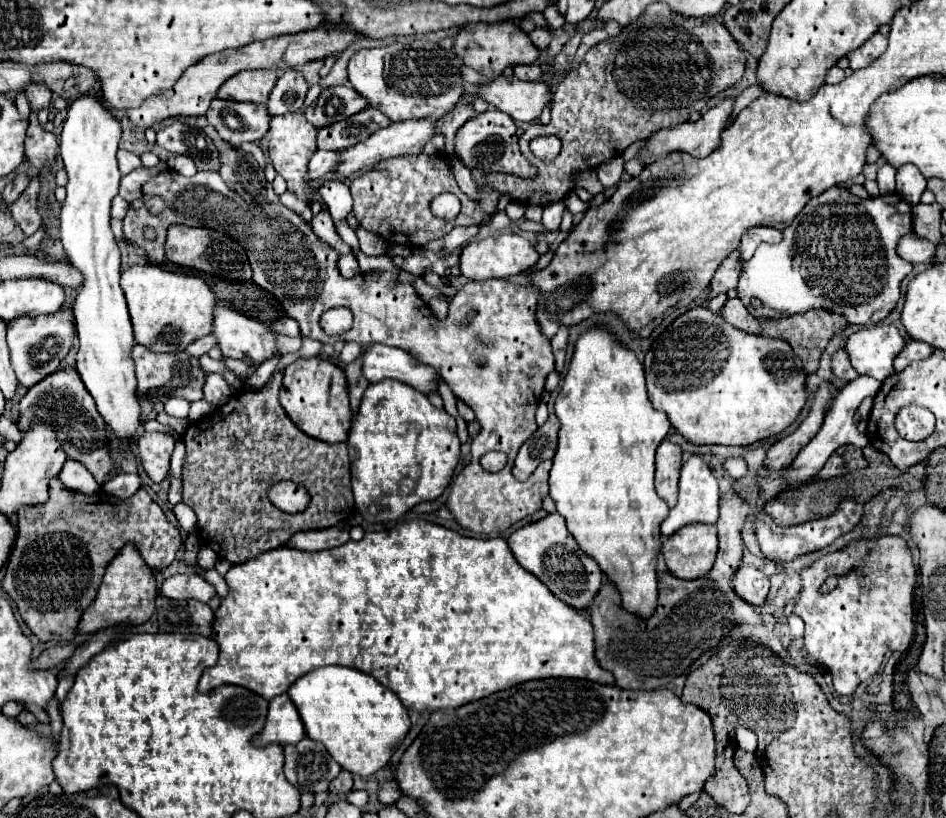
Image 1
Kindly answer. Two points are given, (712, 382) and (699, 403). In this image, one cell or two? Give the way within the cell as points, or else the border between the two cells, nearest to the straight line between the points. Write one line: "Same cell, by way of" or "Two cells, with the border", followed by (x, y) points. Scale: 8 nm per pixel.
Same cell, by way of (708, 393)

